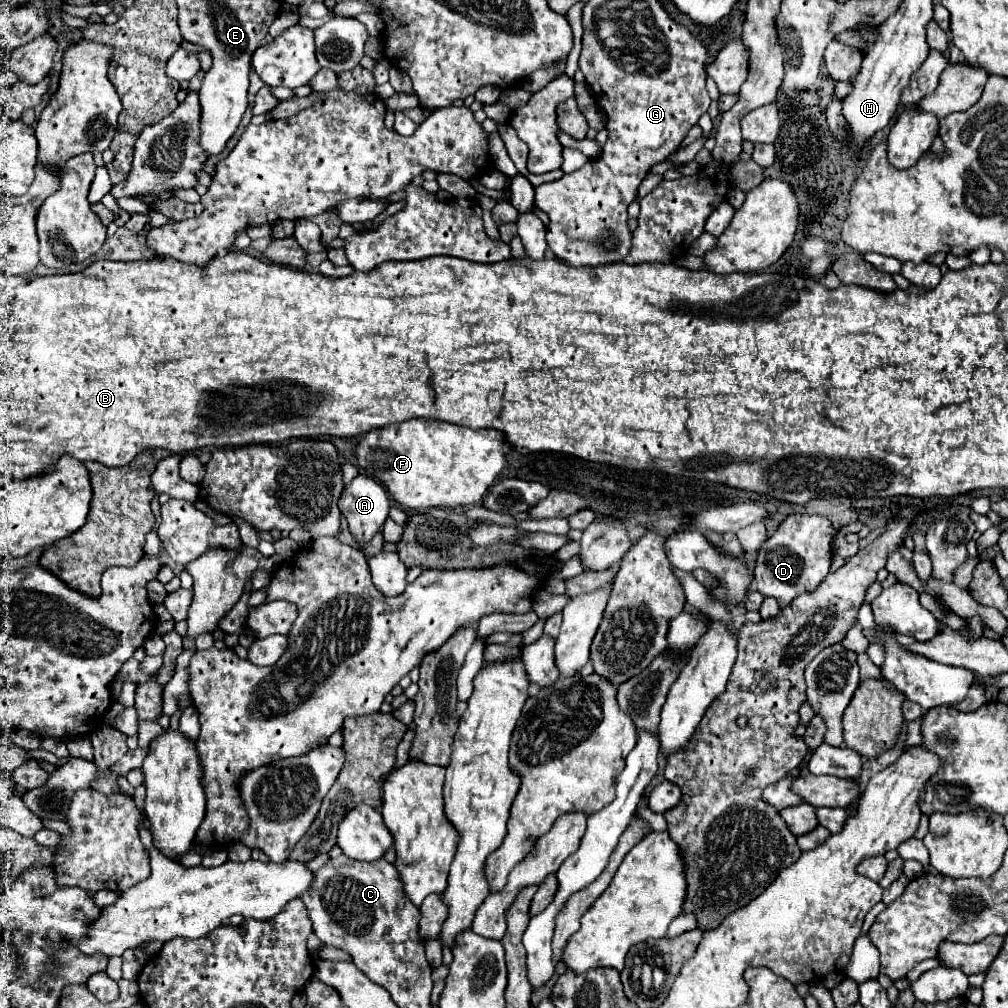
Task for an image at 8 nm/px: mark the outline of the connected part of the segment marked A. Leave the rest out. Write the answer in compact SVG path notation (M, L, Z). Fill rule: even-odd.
M360 473L344 489L338 507L348 521L352 535L360 543L366 543L388 519L390 499L378 479Z

